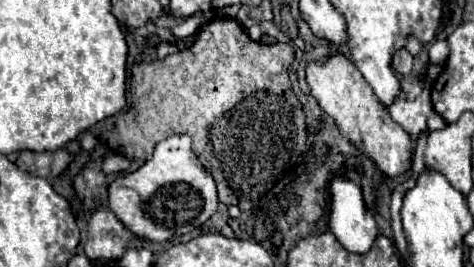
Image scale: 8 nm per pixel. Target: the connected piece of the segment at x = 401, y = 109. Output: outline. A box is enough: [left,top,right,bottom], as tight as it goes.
[387,92,431,138]

